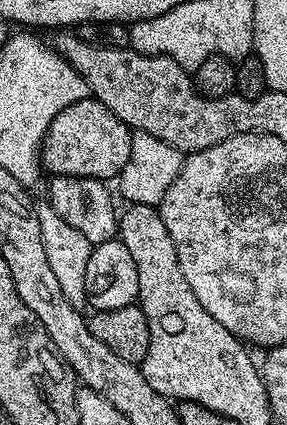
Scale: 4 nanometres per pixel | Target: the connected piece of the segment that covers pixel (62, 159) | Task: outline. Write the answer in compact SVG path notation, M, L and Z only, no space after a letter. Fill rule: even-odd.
M86 99L65 107L48 127L44 135L39 159L48 174L57 177L118 178L131 150L132 130L109 107L100 101Z

